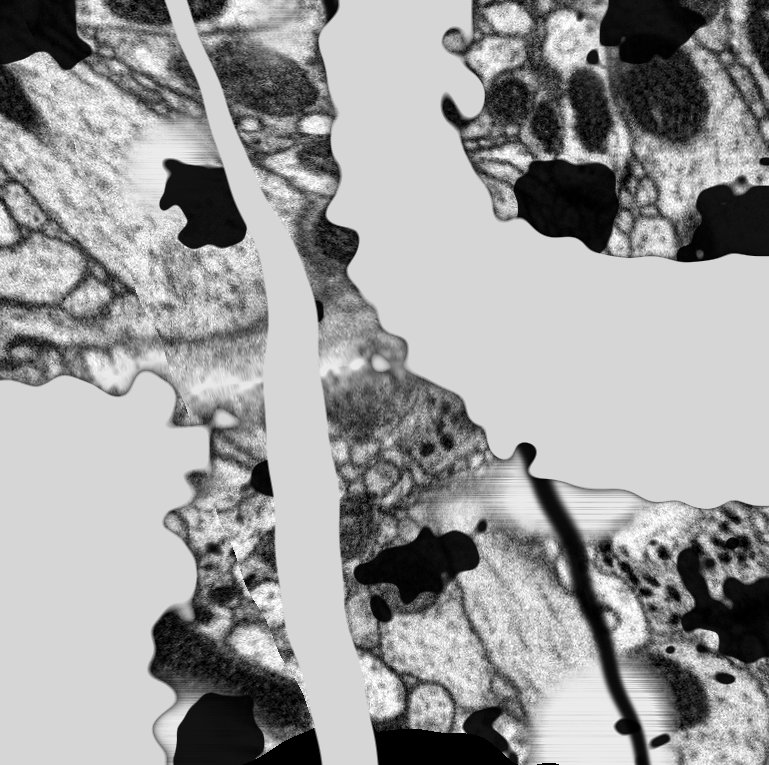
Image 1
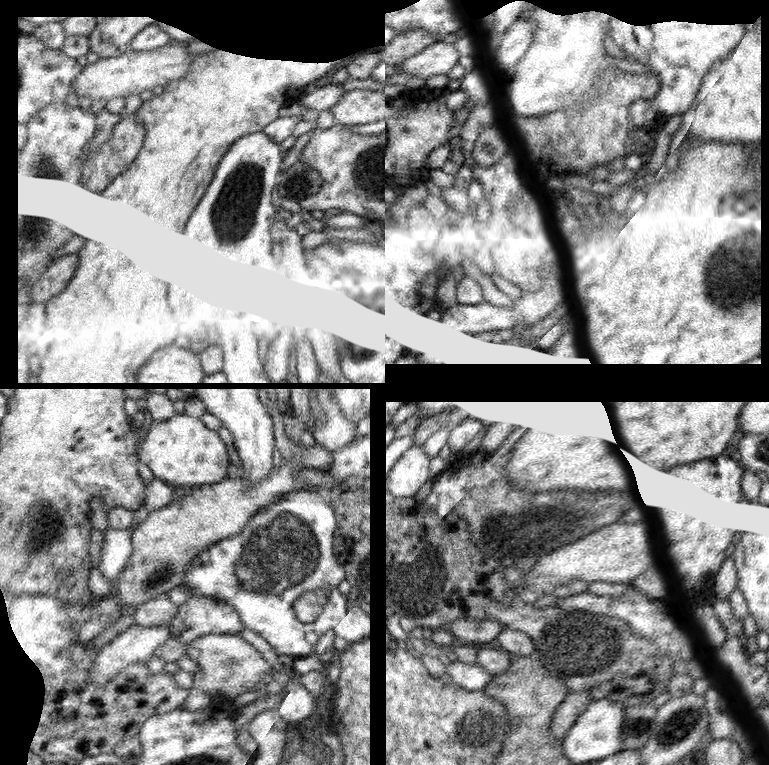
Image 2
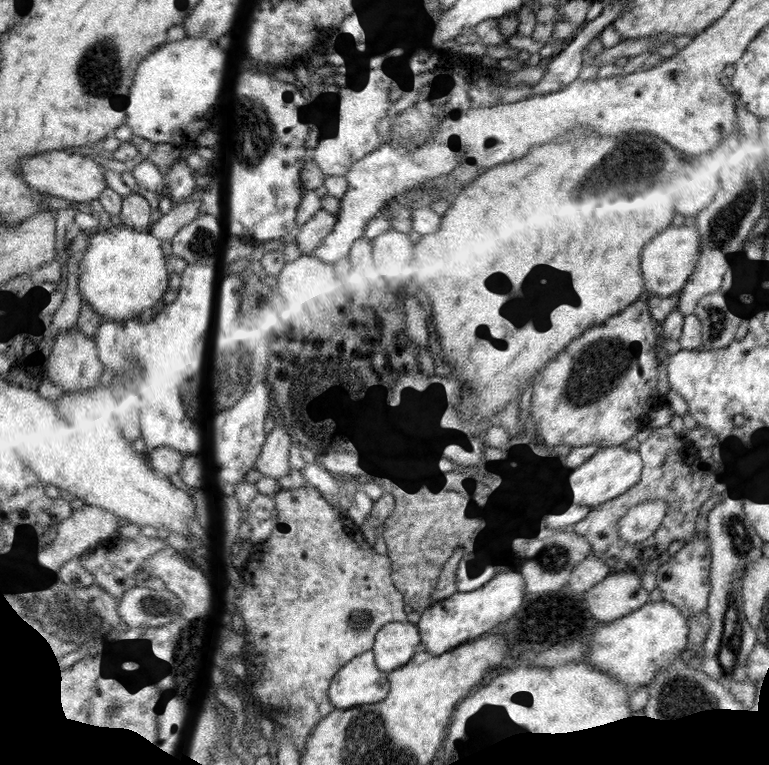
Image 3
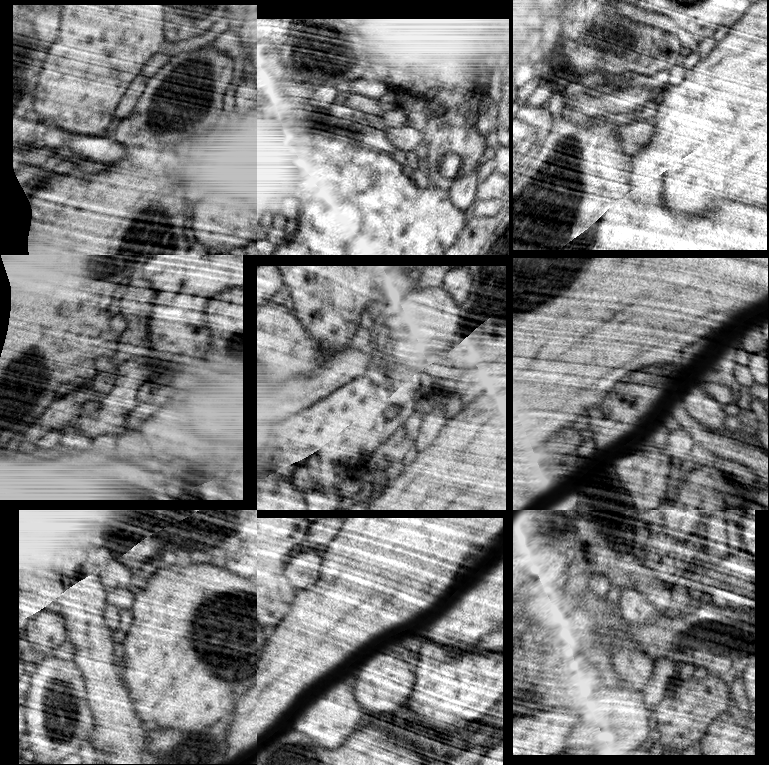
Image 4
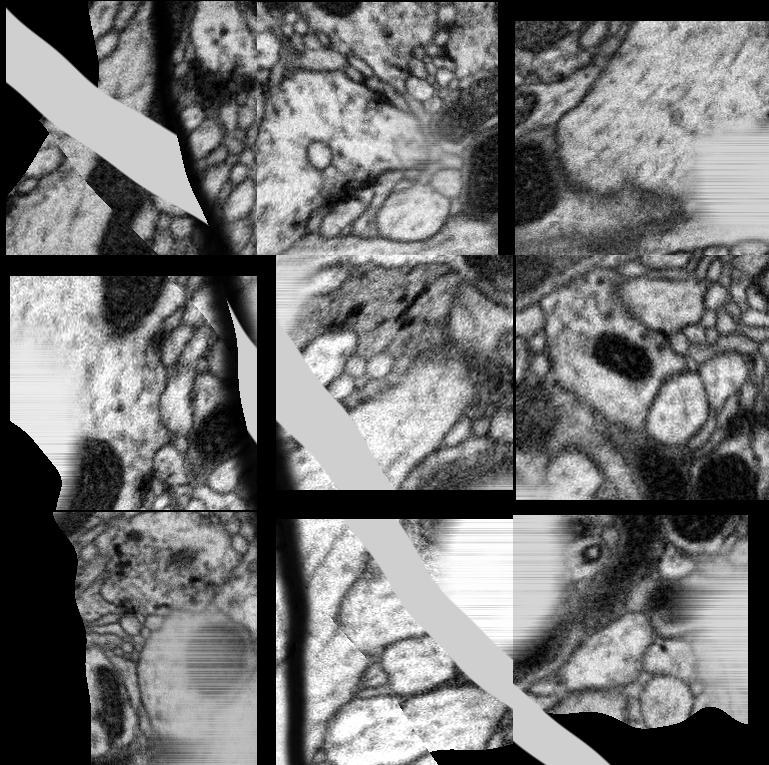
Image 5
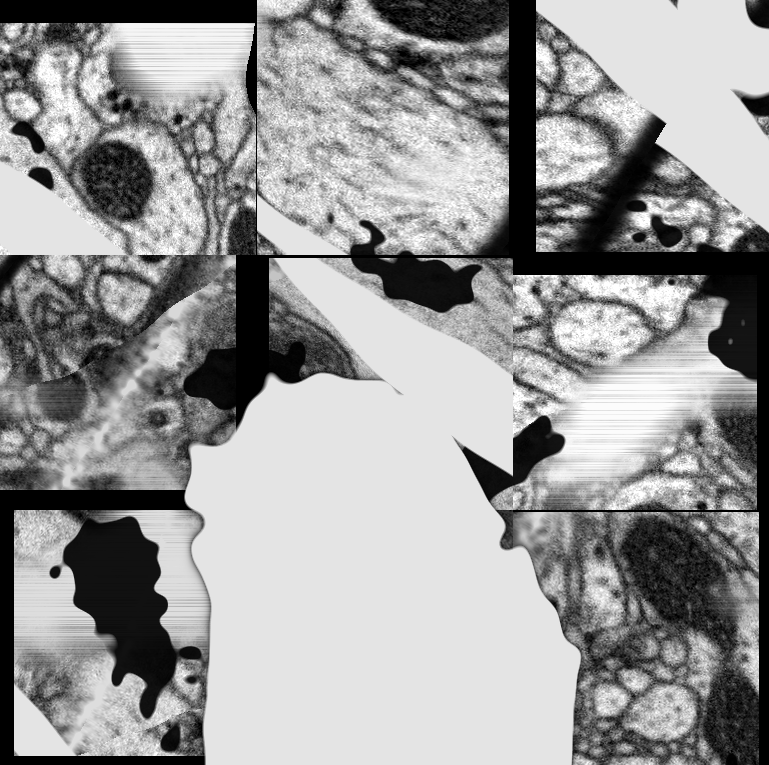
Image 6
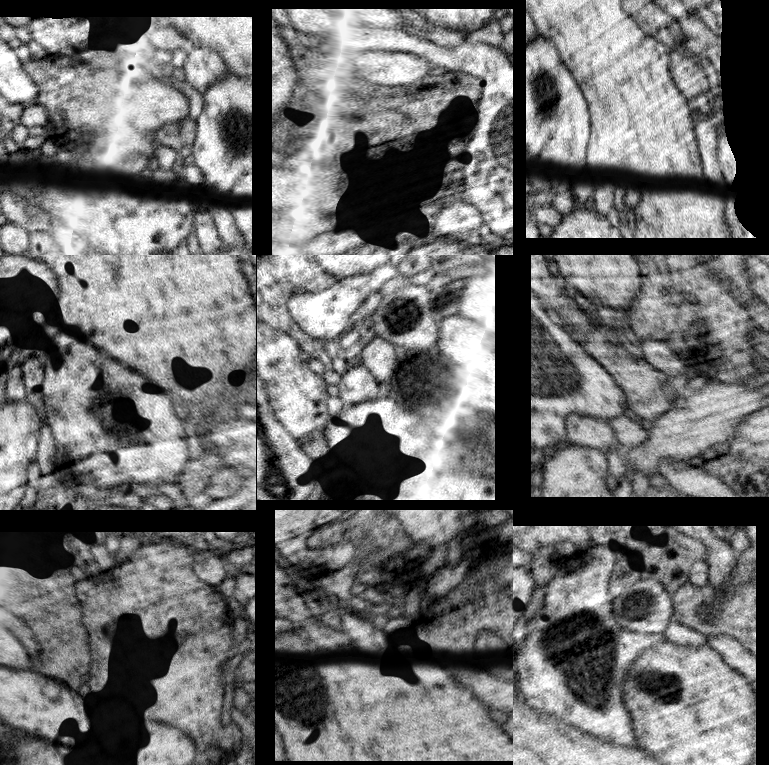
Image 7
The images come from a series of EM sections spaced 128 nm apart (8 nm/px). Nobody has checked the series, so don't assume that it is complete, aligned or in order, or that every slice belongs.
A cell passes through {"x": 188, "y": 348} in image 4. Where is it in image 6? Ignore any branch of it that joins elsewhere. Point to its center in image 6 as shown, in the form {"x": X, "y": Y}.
{"x": 659, "y": 300}

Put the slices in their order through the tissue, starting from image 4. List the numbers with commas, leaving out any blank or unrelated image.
4, 6, 5, 1, 2, 7, 3

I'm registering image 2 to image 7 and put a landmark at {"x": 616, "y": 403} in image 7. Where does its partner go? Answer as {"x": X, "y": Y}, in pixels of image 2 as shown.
{"x": 173, "y": 588}

